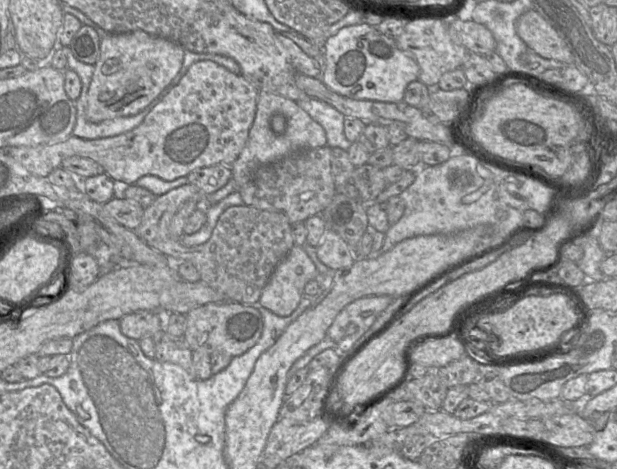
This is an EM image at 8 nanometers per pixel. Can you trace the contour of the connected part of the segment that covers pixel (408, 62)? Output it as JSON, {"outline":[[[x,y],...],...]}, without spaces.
{"outline":[[[361,23],[340,29],[323,47],[325,69],[321,81],[333,92],[358,100],[398,102],[409,83],[418,80],[417,61],[396,46],[395,39]]]}

